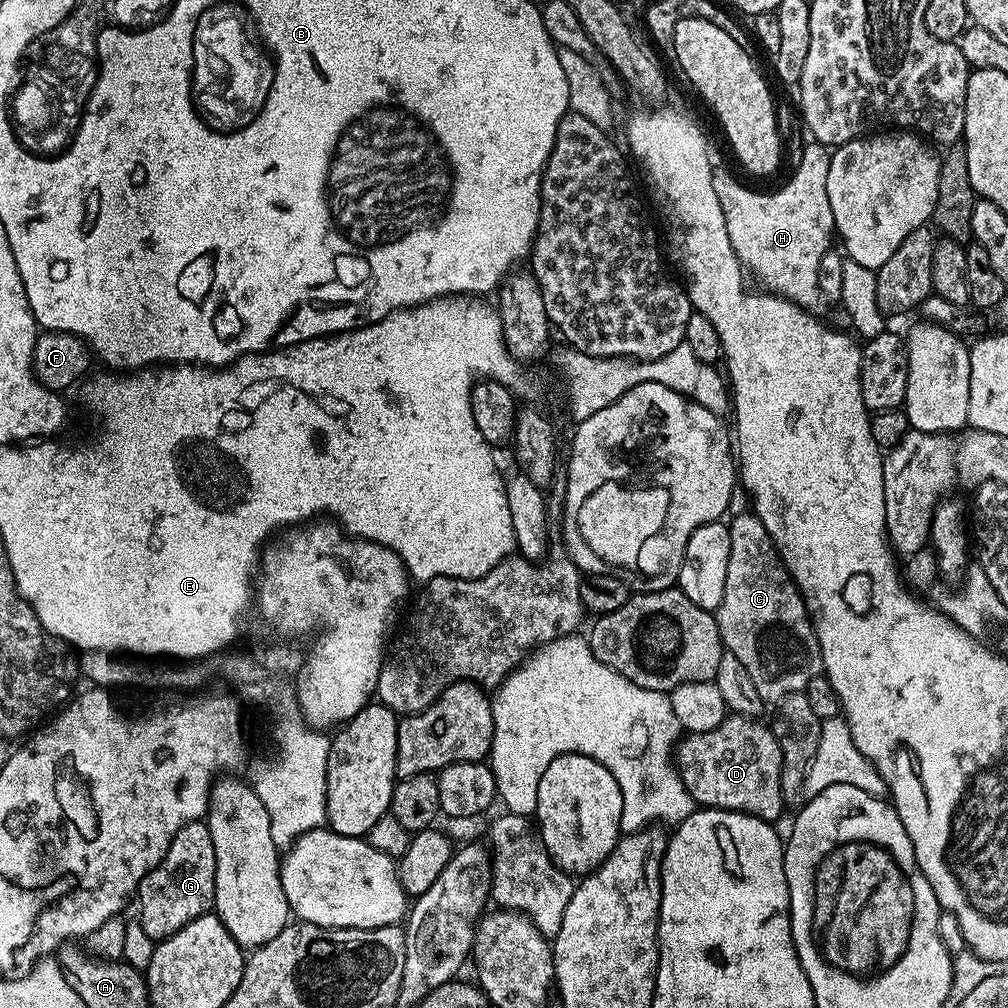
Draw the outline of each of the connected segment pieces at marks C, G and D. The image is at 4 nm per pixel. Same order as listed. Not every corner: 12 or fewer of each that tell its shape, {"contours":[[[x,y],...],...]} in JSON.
{"contours":[[[755,511],[731,517],[720,639],[760,697],[824,671],[801,589]],[[207,823],[182,826],[140,883],[154,942],[216,902]],[[763,719],[689,732],[674,763],[697,805],[769,822],[782,750]]]}

